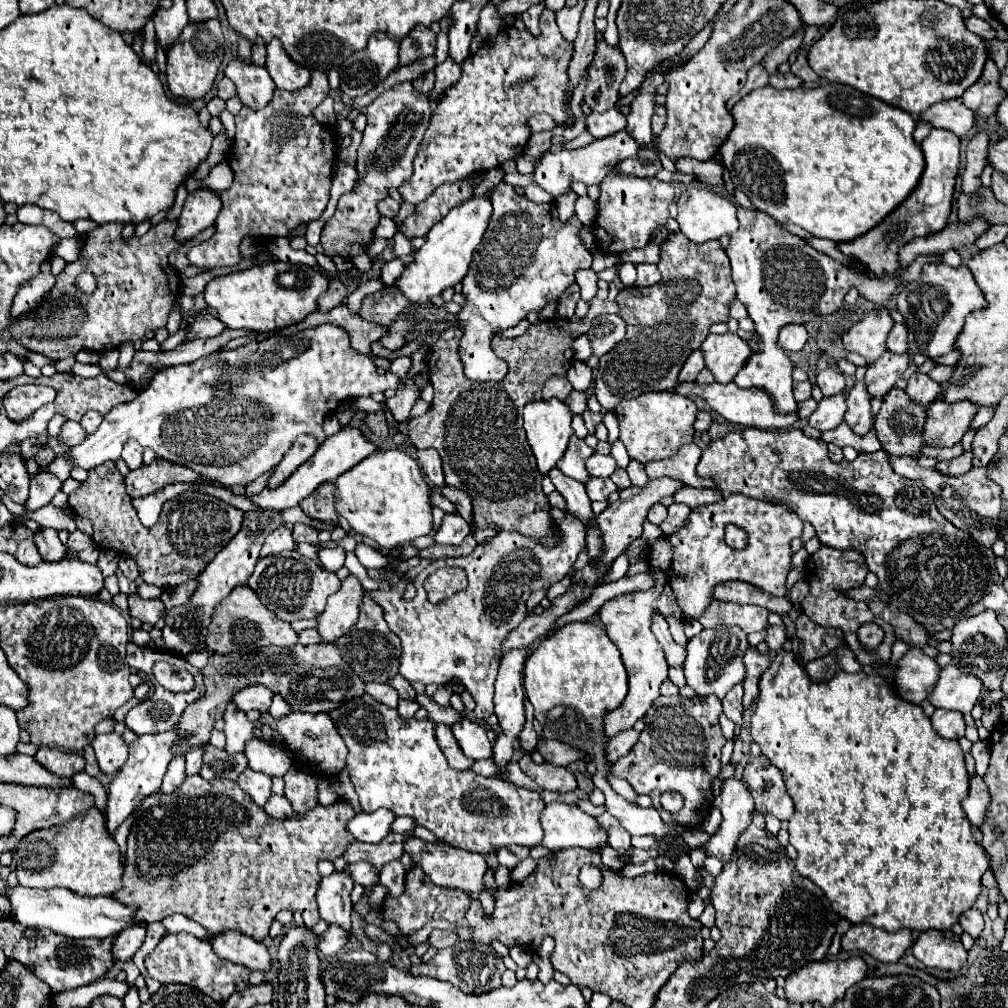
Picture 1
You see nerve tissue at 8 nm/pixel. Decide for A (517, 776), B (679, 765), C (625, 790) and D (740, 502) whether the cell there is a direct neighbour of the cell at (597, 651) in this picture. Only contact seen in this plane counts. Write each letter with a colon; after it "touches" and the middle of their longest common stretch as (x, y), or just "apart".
A: apart
B: touches (668, 821)
C: touches (618, 793)
D: touches (626, 674)

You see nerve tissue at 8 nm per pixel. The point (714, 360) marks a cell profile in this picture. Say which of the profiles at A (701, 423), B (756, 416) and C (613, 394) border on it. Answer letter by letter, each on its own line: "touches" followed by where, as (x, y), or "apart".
A: apart
B: touches (723, 383)
C: touches (703, 341)

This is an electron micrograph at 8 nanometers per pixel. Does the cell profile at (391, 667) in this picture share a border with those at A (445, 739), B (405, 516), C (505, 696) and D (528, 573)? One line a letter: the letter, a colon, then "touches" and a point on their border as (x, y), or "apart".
A: apart
B: apart
C: apart
D: touches (389, 628)

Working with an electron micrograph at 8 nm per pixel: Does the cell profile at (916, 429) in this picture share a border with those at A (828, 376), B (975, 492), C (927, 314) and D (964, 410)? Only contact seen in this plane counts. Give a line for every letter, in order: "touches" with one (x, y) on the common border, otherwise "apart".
A: apart
B: touches (904, 455)
C: apart
D: touches (923, 427)

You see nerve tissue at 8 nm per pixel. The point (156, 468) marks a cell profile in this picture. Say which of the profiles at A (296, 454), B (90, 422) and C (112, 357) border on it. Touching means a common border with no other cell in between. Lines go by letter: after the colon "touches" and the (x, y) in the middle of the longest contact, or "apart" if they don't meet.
A: apart
B: apart
C: apart

